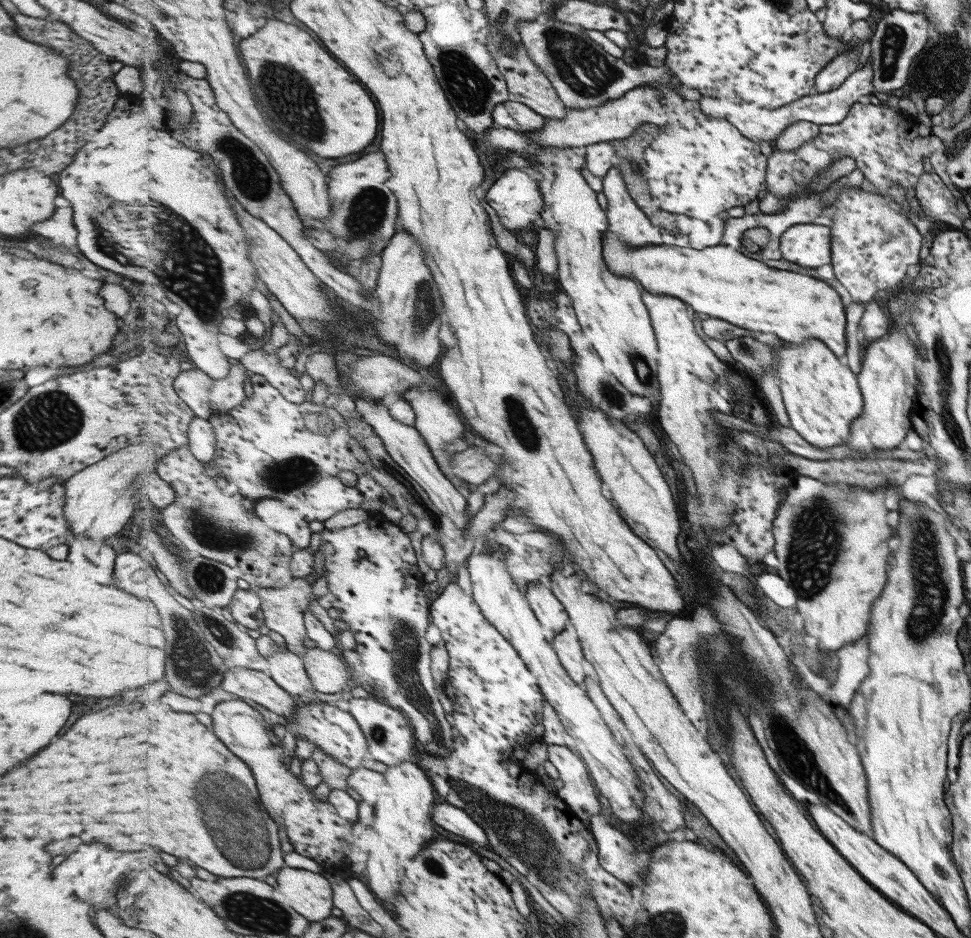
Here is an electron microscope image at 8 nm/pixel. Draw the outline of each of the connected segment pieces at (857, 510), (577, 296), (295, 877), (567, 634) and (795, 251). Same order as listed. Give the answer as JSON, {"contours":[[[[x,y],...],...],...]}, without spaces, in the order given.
{"contours":[[[[797,476],[797,480],[786,488],[785,498],[779,505],[776,519],[774,520],[774,535],[776,538],[776,547],[774,551],[777,552],[779,560],[781,560],[781,568],[779,568],[779,574],[781,578],[785,578],[789,584],[797,590],[799,595],[799,602],[797,608],[799,612],[805,616],[805,628],[807,628],[807,635],[811,638],[815,638],[817,644],[821,648],[827,648],[827,650],[838,650],[847,643],[862,639],[867,632],[867,621],[870,618],[870,608],[874,604],[874,600],[882,594],[885,586],[885,580],[887,580],[887,574],[885,574],[885,566],[887,566],[887,558],[891,554],[891,550],[885,546],[885,540],[891,538],[891,526],[887,524],[885,516],[887,516],[887,508],[883,506],[883,490],[885,483],[882,486],[871,488],[871,490],[864,489],[863,487],[857,487],[854,485],[848,485],[843,483],[827,483],[820,480],[815,480],[813,477]]],[[[583,148],[539,149],[521,154],[533,165],[529,171],[542,188],[545,211],[536,224],[556,232],[556,249],[560,260],[556,280],[572,299],[579,322],[587,338],[597,349],[606,368],[613,373],[627,390],[636,396],[661,400],[661,384],[650,384],[650,376],[660,372],[659,336],[655,332],[650,310],[644,301],[643,287],[637,281],[619,277],[611,272],[605,259],[605,234],[610,230],[607,211],[599,206],[595,192],[581,170],[587,167]]],[[[285,866],[281,872],[277,872],[276,878],[277,888],[288,898],[291,907],[299,914],[306,916],[311,922],[321,922],[332,916],[334,888],[331,881],[323,876],[323,873]]],[[[575,626],[573,630],[565,630],[559,634],[551,645],[553,645],[559,659],[562,660],[567,672],[577,682],[583,683],[585,676],[587,676],[585,668],[583,668],[586,657],[583,654],[583,645],[579,641]]],[[[813,223],[797,224],[782,237],[783,258],[817,268],[830,264],[830,228]]]]}

